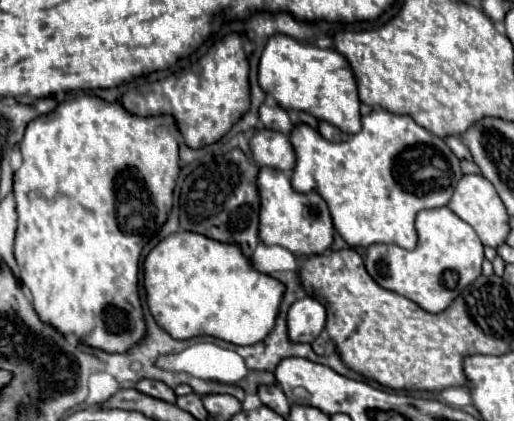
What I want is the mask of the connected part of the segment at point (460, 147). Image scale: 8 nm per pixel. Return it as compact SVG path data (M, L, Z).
M455 135L455 137L447 137L445 143L451 147L451 151L459 157L459 159L469 159L471 161L471 155L469 155L469 149L465 147L465 143Z

